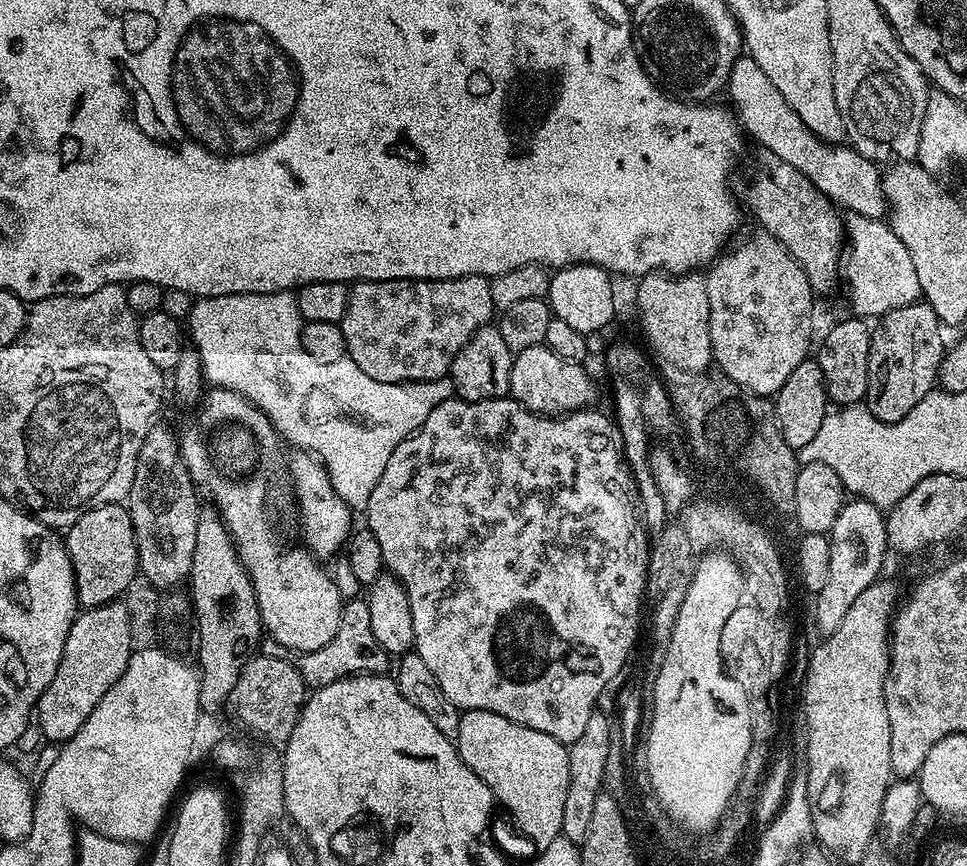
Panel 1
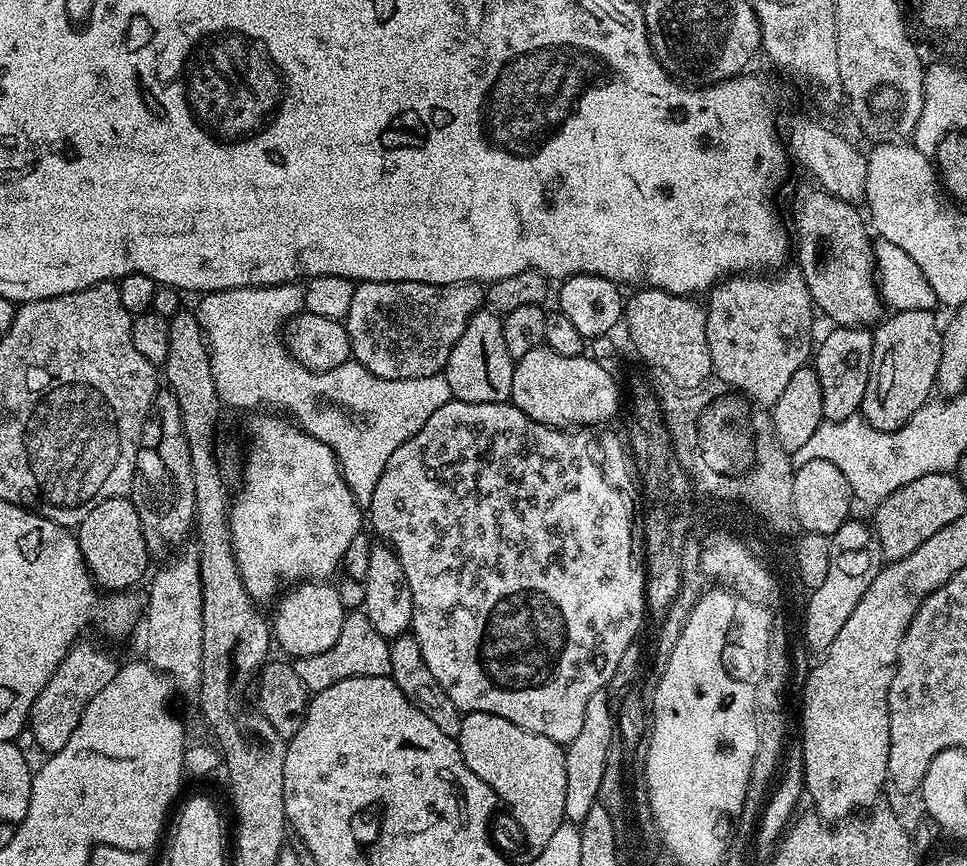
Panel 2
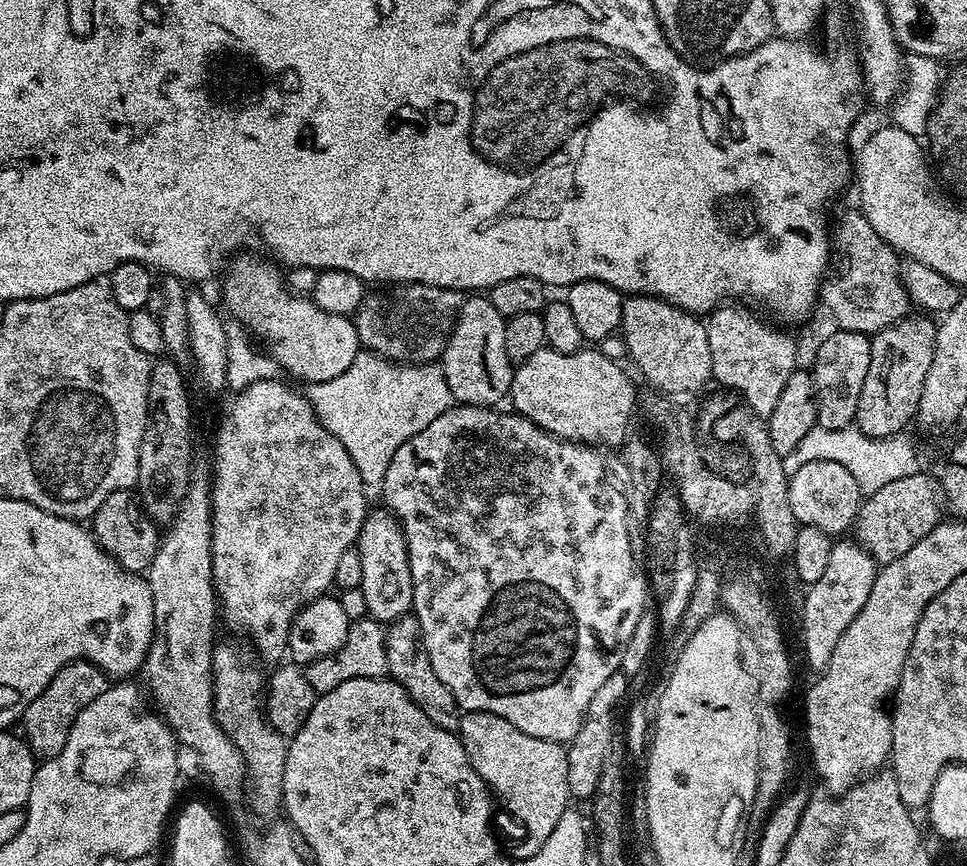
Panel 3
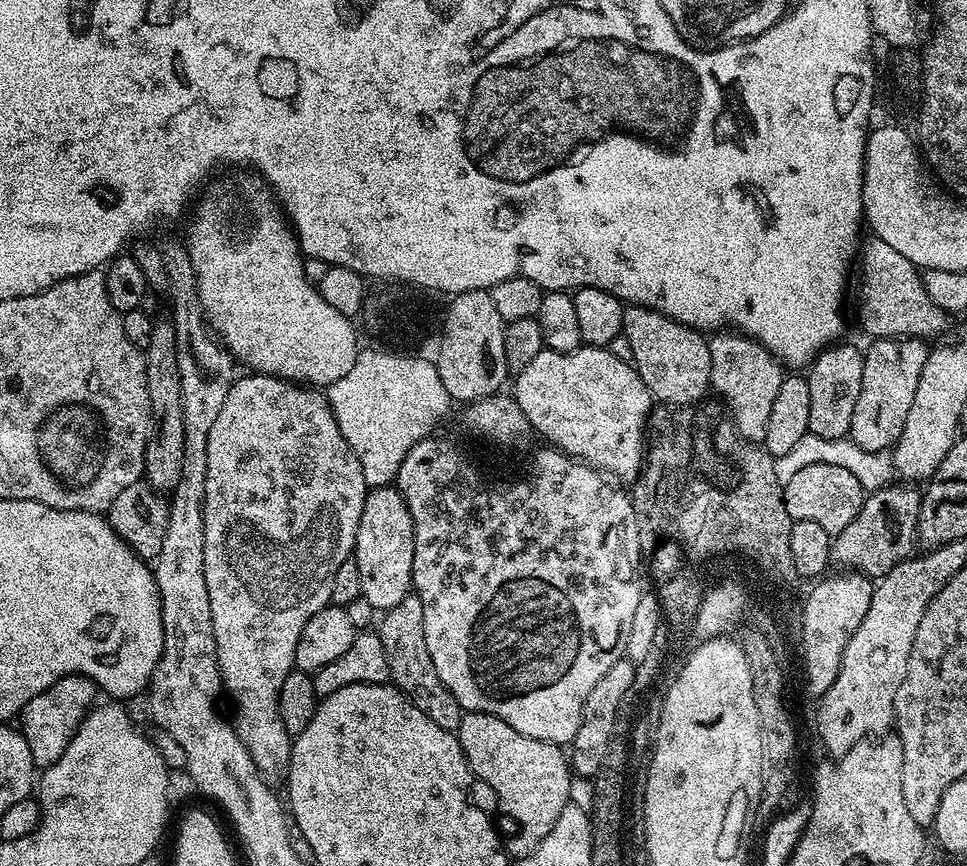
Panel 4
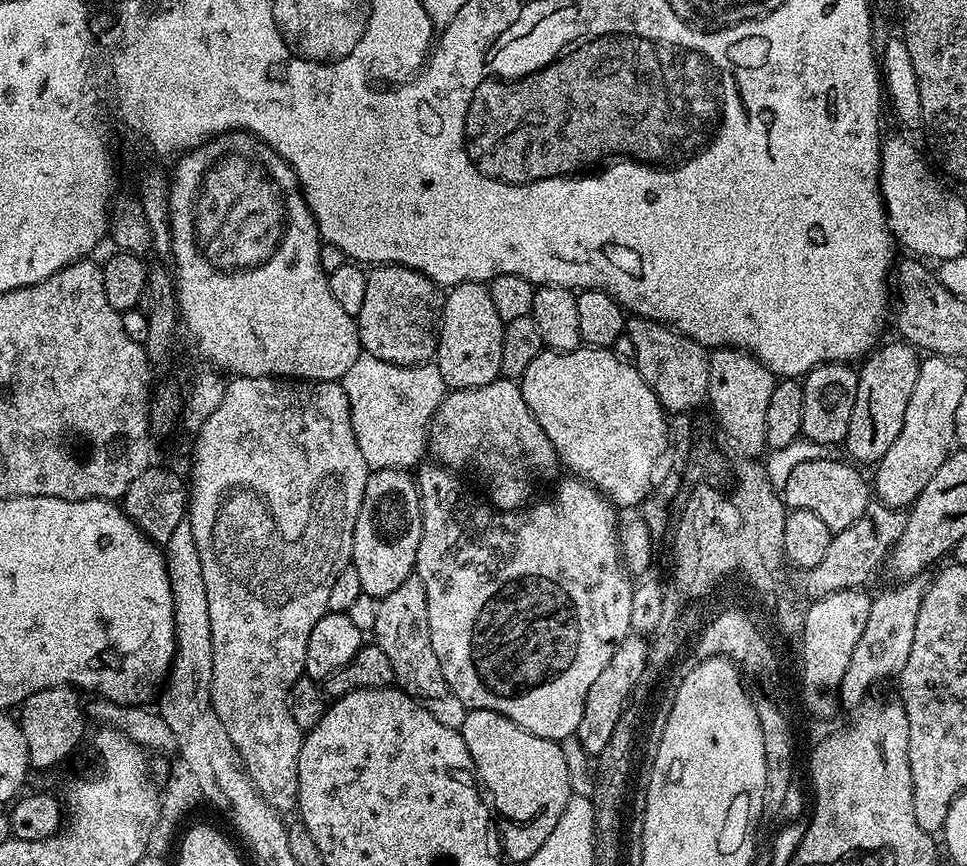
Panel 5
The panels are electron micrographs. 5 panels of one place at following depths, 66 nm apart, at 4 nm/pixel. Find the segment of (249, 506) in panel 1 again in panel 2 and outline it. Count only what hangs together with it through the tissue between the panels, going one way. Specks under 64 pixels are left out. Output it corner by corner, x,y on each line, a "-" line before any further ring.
301,582
289,587
275,601
276,617
271,617
270,627
275,643
280,643
281,650
289,652
289,657
322,654
322,650
330,650
330,646
334,646
342,630
346,609
342,606
339,587
332,585
331,588
330,585
328,582

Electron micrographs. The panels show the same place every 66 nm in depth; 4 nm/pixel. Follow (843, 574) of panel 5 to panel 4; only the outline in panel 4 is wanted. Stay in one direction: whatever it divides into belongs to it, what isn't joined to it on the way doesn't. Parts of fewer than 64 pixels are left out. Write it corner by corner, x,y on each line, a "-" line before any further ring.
904,482
889,483
879,492
865,495
858,518
833,539
832,564
844,570
863,572
869,578
885,576
891,568
908,559
913,551
912,543
917,543
921,499
921,489

